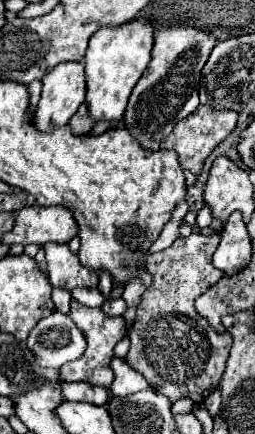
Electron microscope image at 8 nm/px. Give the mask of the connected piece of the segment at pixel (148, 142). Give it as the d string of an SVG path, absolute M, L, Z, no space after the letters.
M154 27L154 49L150 65L146 67L144 75L136 83L126 113L126 129L134 135L142 147L150 151L160 149L162 137L166 137L178 121L190 115L198 105L198 83L202 67L216 47L214 35L202 35L202 31L194 31L194 27Z

